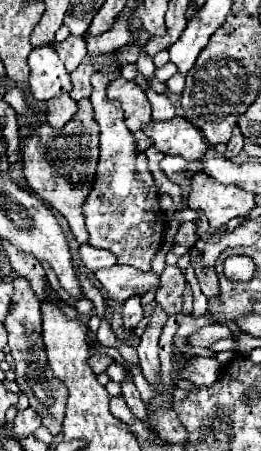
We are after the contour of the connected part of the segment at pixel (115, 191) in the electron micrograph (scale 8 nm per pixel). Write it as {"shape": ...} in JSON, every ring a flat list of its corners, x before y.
{"shape":[[97,74,91,78,93,94,91,104,95,112,95,122,99,124,99,164,95,172,95,186,85,200,85,222,89,230,89,244,93,248,105,248,111,254,119,256,119,264,135,266,143,272,151,270,151,258,159,252,165,218,159,210,159,188,149,172,149,160,145,152,137,150,135,138,125,126,123,110,119,102,111,102,105,94,107,84,117,76,113,74]]}

